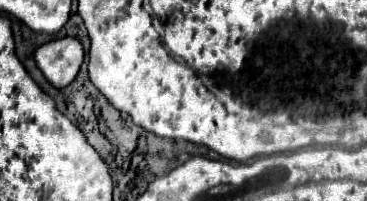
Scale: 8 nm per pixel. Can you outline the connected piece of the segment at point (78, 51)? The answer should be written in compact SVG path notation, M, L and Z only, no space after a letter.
M62 37L38 47L34 59L38 69L44 73L44 77L54 87L62 89L68 87L78 75L84 59L84 51L78 39Z

